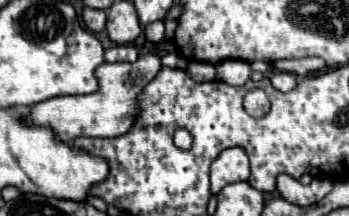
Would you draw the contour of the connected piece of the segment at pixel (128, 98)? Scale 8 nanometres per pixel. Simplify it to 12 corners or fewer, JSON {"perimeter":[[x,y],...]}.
{"perimeter":[[160,58],[104,62],[96,92],[38,102],[24,124],[70,144],[126,134]]}

